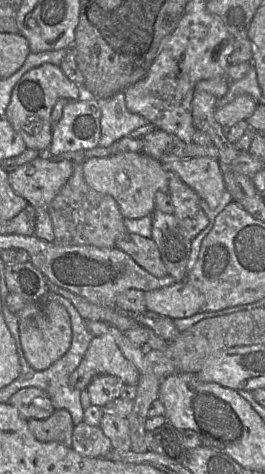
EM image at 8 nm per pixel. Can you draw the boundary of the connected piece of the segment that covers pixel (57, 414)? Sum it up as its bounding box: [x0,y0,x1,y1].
[28,409,74,448]

